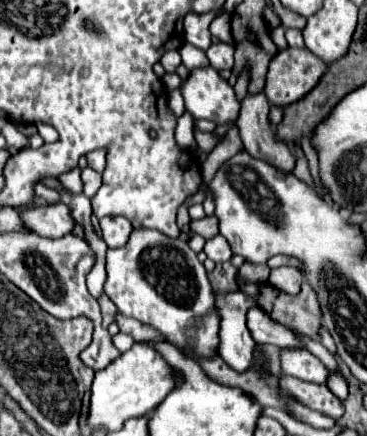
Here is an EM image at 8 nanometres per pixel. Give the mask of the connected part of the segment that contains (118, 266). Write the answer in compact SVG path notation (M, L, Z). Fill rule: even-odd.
M133 229L125 247L107 249L107 281L105 295L117 305L117 309L135 317L141 323L159 329L169 343L179 347L187 357L213 357L217 355L217 331L219 319L213 303L213 287L207 279L203 263L197 259L195 251L183 239L169 239L153 229Z

